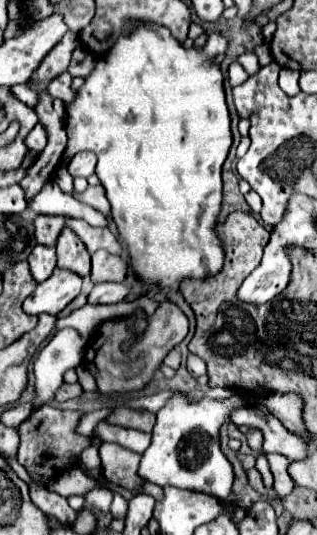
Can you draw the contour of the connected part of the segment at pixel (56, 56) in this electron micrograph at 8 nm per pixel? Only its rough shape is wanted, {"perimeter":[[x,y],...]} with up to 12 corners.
{"perimeter":[[75,33],[47,53],[35,69],[35,79],[51,81],[67,71],[71,53],[79,45]]}

